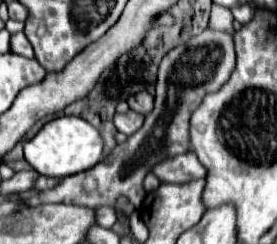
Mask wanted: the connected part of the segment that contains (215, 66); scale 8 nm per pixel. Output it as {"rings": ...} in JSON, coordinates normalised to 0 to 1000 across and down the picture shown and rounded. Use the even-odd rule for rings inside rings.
{"rings":[[[755,111],[697,152],[690,168],[675,168],[668,193],[632,193],[617,201],[581,266],[574,266],[574,307],[567,307],[567,389],[560,389],[560,439],[552,455],[531,471],[523,512],[473,553],[451,586],[430,586],[379,652],[365,652],[357,676],[329,684],[329,701],[292,701],[285,717],[256,717],[235,725],[206,766],[155,783],[141,807],[119,807],[97,824],[97,840],[155,840],[155,832],[285,832],[292,848],[365,848],[365,840],[394,840],[415,848],[422,816],[437,799],[451,799],[458,816],[473,816],[480,840],[509,840],[523,791],[509,791],[509,742],[523,734],[523,717],[545,701],[545,684],[560,684],[560,668],[581,668],[588,652],[617,652],[632,635],[661,635],[690,611],[682,586],[682,488],[690,463],[704,455],[704,439],[718,439],[718,414],[733,414],[733,398],[762,373],[791,373],[798,348],[827,324],[834,291],[848,283],[848,201],[841,201],[841,152],[819,135],[791,135],[791,127],[762,127]]]}

